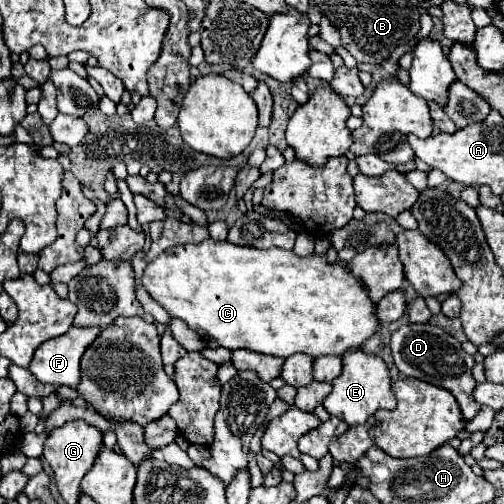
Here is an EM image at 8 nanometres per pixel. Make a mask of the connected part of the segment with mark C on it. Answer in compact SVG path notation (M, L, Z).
M207 238L199 244L183 244L165 250L147 264L141 280L149 296L161 304L171 318L183 320L207 342L229 350L247 348L279 358L287 358L295 352L305 352L313 358L323 354L341 356L349 348L359 348L379 328L373 316L375 304L367 298L367 290L363 290L359 280L341 264L329 264L327 258L317 254L301 258L281 248L257 250Z

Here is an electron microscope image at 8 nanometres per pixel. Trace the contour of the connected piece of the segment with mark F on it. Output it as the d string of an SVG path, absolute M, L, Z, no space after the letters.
M73 326L67 334L43 342L35 352L35 358L29 366L29 372L45 384L53 386L71 386L75 388L81 380L79 360L85 348L99 336L99 326L77 328Z

